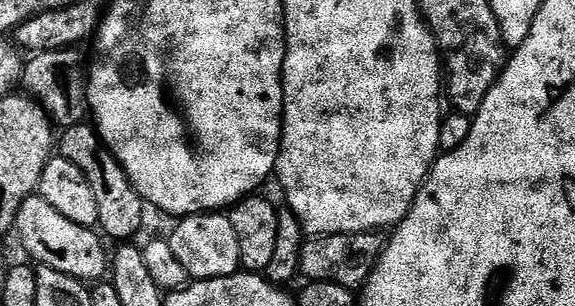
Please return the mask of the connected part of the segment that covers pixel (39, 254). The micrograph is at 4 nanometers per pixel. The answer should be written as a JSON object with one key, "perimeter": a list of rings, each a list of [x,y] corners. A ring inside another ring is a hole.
{"perimeter":[[[31,196],[24,200],[16,223],[16,235],[18,234],[23,248],[35,258],[33,261],[39,267],[78,278],[87,284],[97,283],[108,274],[108,250],[106,254],[102,247],[103,239],[94,233],[93,229],[72,224],[68,216],[60,216],[60,212],[56,212],[56,208],[52,208],[52,204],[48,204],[48,200],[41,196]]]}

